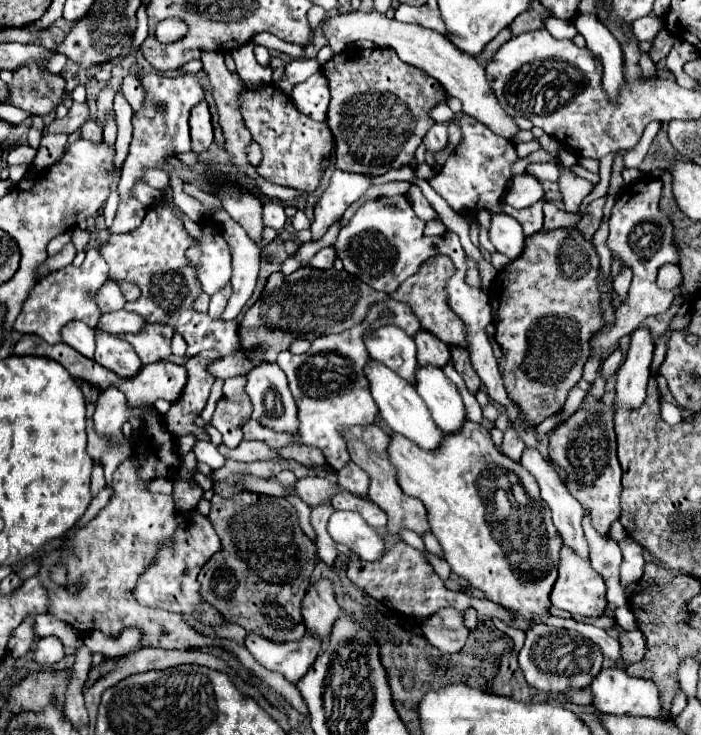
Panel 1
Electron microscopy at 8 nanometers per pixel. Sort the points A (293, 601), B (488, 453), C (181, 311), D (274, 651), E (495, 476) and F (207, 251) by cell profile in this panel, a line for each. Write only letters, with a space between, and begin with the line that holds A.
A
B E
C
D
F

